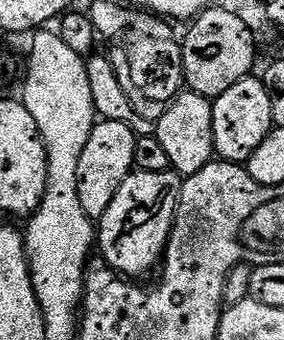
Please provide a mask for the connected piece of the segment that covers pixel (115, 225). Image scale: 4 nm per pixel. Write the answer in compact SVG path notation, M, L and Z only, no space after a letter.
M133 170L129 172L126 178L122 178L122 186L118 186L118 190L114 190L114 198L110 198L110 206L106 206L106 210L98 218L98 223L94 228L95 243L98 245L98 248L100 244L100 256L104 259L101 261L107 267L111 268L114 272L119 272L125 278L140 278L143 272L148 272L151 268L153 271L159 265L164 254L164 247L168 245L168 235L172 229L172 219L176 217L176 203L178 202L178 194L180 193L180 182L181 177L171 170L166 172L162 170Z

